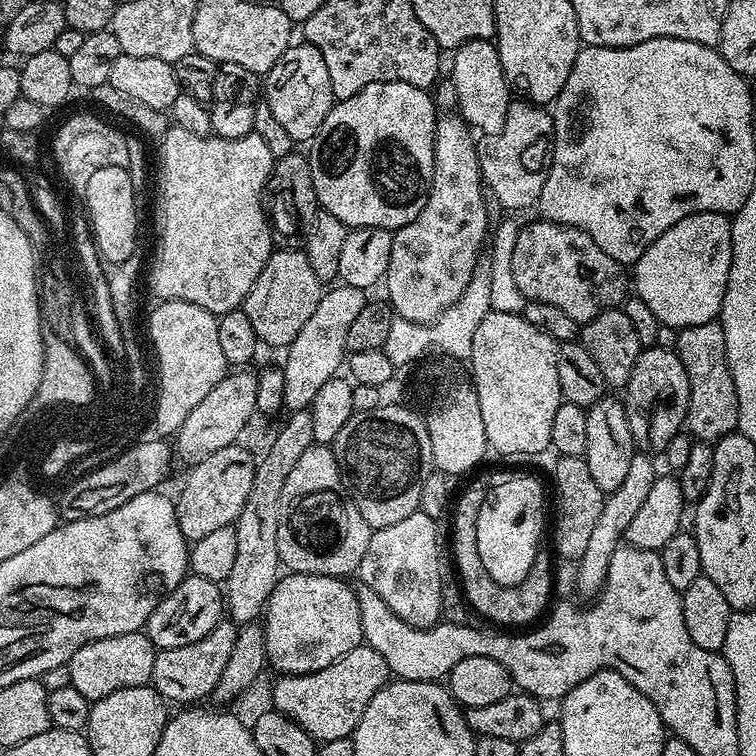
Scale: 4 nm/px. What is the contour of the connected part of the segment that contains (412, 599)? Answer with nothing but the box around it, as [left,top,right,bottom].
[358,510,444,628]

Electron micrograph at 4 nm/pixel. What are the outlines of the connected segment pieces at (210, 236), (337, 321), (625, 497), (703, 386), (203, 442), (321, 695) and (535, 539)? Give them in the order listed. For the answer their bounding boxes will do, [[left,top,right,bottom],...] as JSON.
[[152,127,274,314],[282,282,366,413],[574,451,658,598],[674,319,738,442],[174,370,258,466],[271,642,390,742],[475,476,544,585]]

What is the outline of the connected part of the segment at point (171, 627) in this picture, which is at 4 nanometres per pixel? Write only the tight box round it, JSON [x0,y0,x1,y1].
[146,576,226,650]

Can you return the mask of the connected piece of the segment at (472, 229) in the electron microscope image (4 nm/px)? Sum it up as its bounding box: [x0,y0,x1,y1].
[382,110,490,326]

